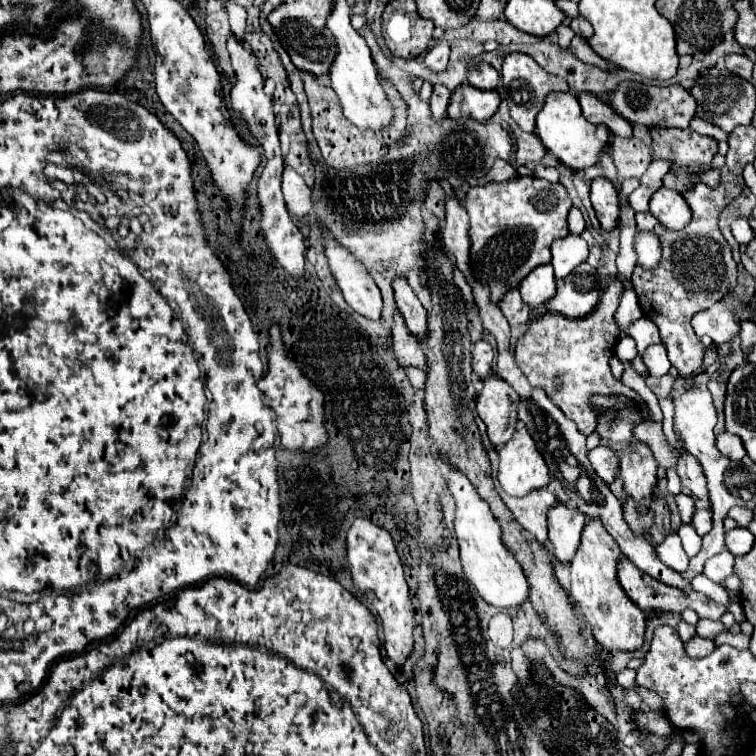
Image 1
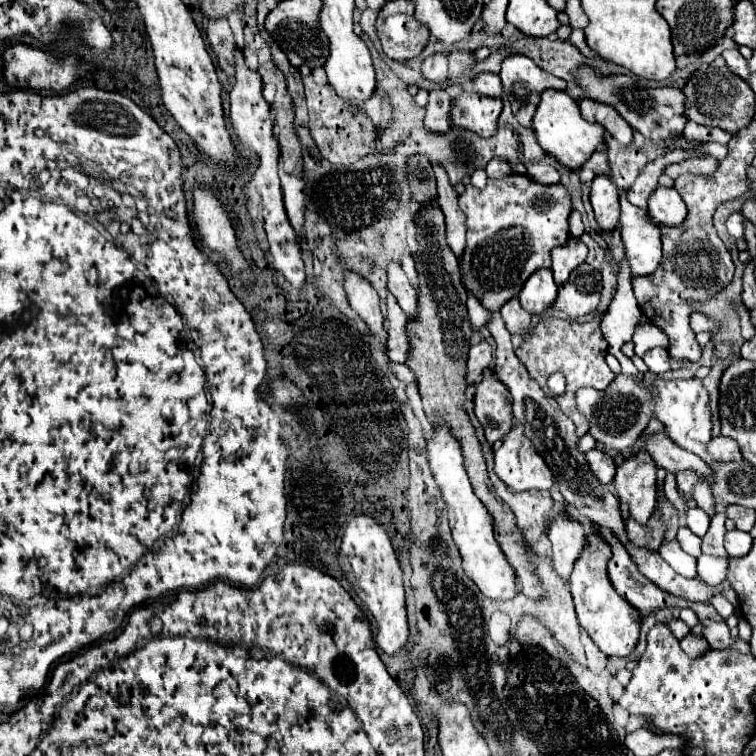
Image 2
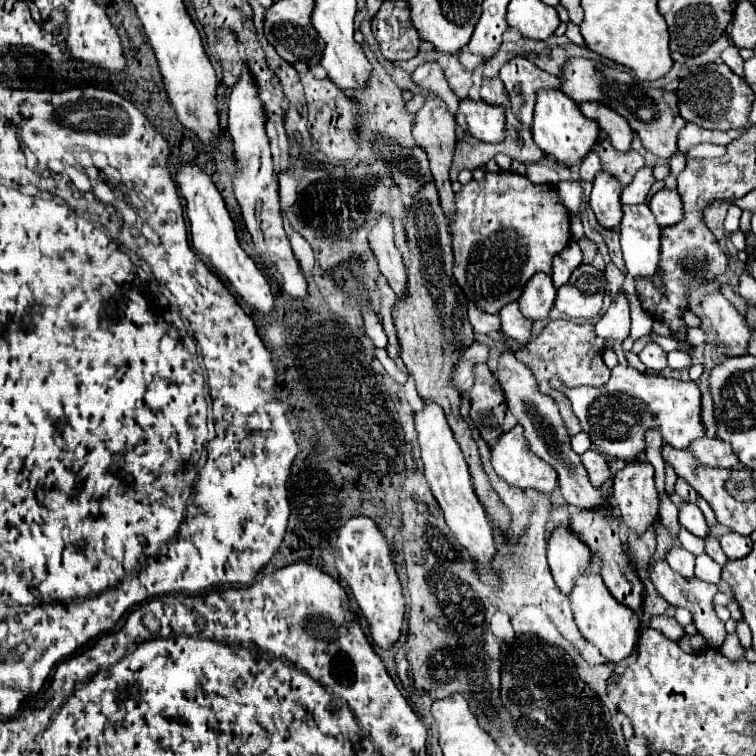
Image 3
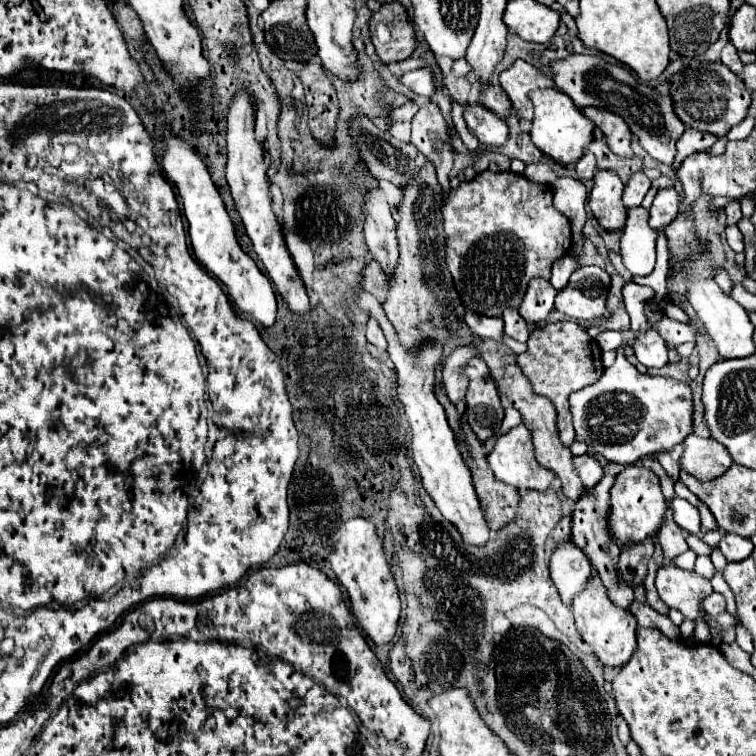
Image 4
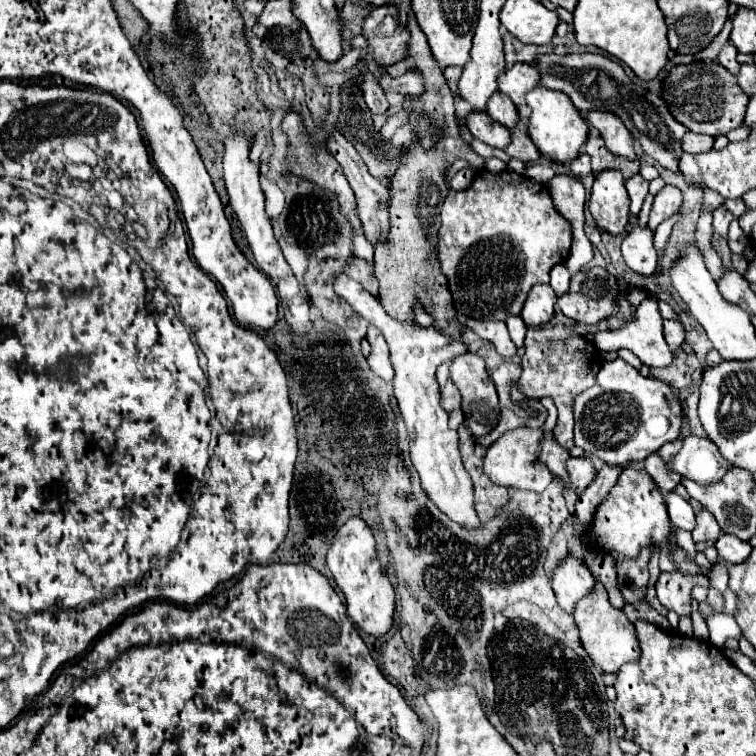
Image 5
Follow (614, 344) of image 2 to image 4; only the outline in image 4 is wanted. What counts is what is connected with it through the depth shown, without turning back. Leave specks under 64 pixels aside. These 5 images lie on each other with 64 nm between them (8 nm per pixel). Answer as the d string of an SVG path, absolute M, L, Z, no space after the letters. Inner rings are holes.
M616 308L612 312L610 318L602 320L598 326L590 326L586 328L587 334L590 334L592 338L596 338L598 334L602 334L604 330L626 330L630 326L630 320L628 320L628 312L624 308Z

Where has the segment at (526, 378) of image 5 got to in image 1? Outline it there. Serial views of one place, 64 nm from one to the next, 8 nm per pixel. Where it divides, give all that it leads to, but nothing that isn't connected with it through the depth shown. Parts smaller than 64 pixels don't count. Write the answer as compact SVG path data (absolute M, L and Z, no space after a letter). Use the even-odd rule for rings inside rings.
M606 278L606 288L600 296L600 302L592 314L580 320L564 318L558 312L546 312L536 316L530 322L530 328L524 336L518 338L514 348L514 358L522 374L528 378L528 382L536 388L542 388L548 398L564 412L566 418L574 420L578 424L578 430L582 434L592 434L596 430L598 410L592 404L592 396L606 394L606 396L626 396L630 398L642 412L642 420L634 426L632 434L638 442L644 442L652 448L656 462L668 470L670 466L676 466L678 450L670 450L668 442L662 432L662 422L656 422L650 418L646 402L628 386L624 386L620 380L616 380L610 372L610 358L614 356L614 346L618 342L618 324L614 320L616 308L620 304L624 286L618 278ZM556 378L562 378L562 384L556 382Z

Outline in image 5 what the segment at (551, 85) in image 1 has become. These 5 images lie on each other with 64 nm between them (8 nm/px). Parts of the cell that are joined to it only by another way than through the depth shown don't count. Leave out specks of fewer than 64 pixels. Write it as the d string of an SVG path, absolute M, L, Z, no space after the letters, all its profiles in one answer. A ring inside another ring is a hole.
M514 64L510 70L506 70L504 74L498 76L498 88L500 92L508 94L512 98L512 102L518 108L518 116L520 118L528 118L530 116L530 106L526 104L524 96L526 92L534 90L540 86L540 74L534 66L530 64Z

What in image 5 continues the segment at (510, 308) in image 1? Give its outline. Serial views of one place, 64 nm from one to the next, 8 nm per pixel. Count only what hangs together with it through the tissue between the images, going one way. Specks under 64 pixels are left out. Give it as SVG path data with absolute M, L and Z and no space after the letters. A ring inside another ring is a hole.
M508 314L506 316L506 326L508 326L508 332L510 332L510 338L516 346L524 346L524 336L526 336L526 324L520 316L514 316L514 314Z

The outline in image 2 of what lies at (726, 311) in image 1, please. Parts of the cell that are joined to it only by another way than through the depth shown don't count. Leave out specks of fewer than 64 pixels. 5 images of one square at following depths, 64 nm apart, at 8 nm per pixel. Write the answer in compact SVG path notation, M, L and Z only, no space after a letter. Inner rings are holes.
M694 312L692 314L692 318L690 318L690 322L692 322L692 330L694 332L708 332L708 334L716 334L718 332L718 324L714 324L704 312Z

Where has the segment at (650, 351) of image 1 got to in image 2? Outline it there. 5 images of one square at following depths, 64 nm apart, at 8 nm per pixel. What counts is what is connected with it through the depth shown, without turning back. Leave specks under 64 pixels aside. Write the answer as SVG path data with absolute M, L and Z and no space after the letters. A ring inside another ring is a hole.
M652 348L644 354L644 362L650 372L664 372L668 370L668 354L664 348Z

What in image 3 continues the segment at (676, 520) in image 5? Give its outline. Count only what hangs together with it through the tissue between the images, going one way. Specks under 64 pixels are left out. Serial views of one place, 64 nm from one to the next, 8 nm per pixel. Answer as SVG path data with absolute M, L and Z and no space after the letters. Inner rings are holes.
M684 504L684 506L680 506L678 522L680 522L680 526L684 526L686 530L690 530L694 536L706 536L706 534L708 534L706 518L704 518L702 510L700 510L698 506L694 506L694 504Z

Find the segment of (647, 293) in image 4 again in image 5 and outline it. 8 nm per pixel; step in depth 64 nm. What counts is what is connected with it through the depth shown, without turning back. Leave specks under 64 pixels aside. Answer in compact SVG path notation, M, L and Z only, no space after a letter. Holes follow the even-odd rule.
M640 288L640 290L630 290L632 294L628 294L628 304L630 304L630 308L632 308L632 318L634 318L634 314L636 314L636 308L646 300L646 292L644 292L644 288Z

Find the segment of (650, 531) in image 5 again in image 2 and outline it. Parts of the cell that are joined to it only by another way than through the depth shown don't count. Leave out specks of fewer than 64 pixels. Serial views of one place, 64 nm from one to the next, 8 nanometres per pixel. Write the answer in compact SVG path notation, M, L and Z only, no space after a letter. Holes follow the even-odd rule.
M638 452L628 456L616 470L614 476L616 496L620 502L628 502L630 516L646 524L654 512L656 500L656 464L648 452Z

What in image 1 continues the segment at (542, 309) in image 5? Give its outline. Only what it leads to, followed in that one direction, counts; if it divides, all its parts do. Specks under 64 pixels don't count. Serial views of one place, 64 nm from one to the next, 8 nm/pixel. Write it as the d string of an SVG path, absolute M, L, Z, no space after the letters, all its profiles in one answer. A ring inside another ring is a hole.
M550 264L546 266L536 266L520 284L520 294L522 294L522 300L534 308L538 304L546 304L552 296L554 296L554 290L556 290L556 284L554 284L554 270Z

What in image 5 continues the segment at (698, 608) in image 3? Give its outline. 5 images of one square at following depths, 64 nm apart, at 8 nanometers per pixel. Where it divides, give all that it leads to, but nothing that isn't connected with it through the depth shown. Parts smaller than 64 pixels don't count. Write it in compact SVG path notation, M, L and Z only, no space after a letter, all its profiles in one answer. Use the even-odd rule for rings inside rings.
M674 570L660 574L656 582L656 592L664 608L674 610L680 616L690 616L694 586L702 586L702 576L692 576Z

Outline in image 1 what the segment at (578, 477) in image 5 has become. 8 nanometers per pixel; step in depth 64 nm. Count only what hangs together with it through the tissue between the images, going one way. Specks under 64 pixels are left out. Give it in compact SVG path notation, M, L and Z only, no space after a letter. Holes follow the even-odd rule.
M600 444L598 448L594 448L594 450L588 452L588 458L590 458L594 470L598 472L598 476L600 476L606 484L610 484L610 482L618 476L620 460L618 460L618 456L616 456L616 452L614 452L612 448Z

